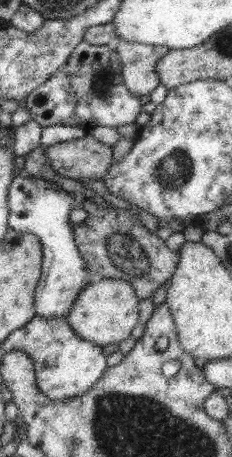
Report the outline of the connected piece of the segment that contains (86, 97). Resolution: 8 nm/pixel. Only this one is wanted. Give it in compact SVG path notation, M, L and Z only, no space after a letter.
M82 41L76 46L68 61L56 73L53 73L46 83L42 83L28 94L23 105L30 112L32 120L42 127L66 125L80 127L88 133L96 126L117 128L120 125L135 123L142 107L139 98L130 92L124 83L122 65L114 46L90 45L86 41Z

